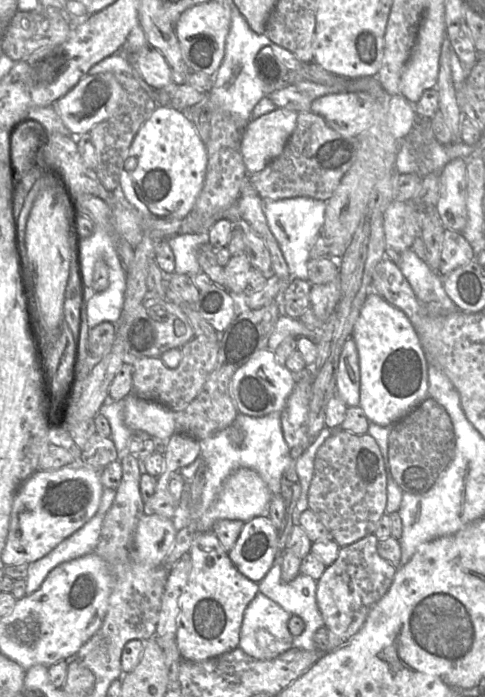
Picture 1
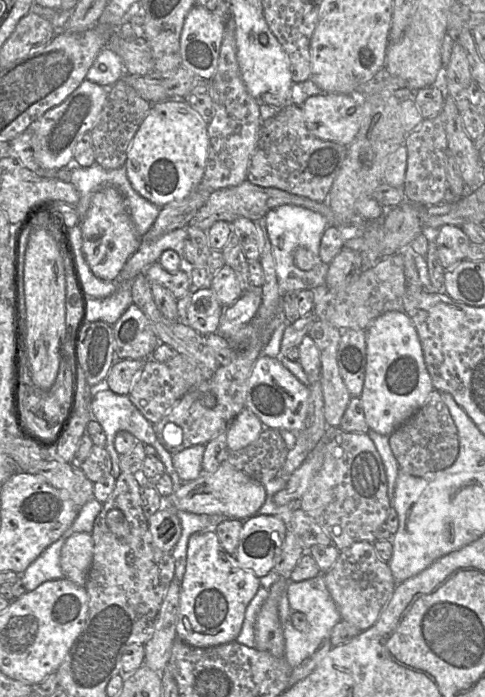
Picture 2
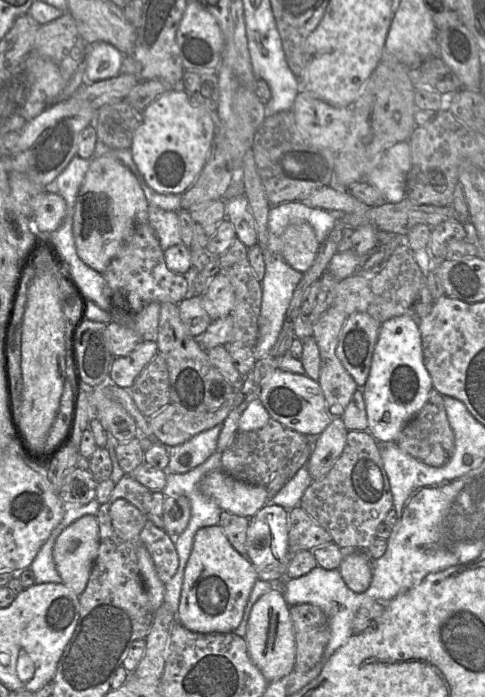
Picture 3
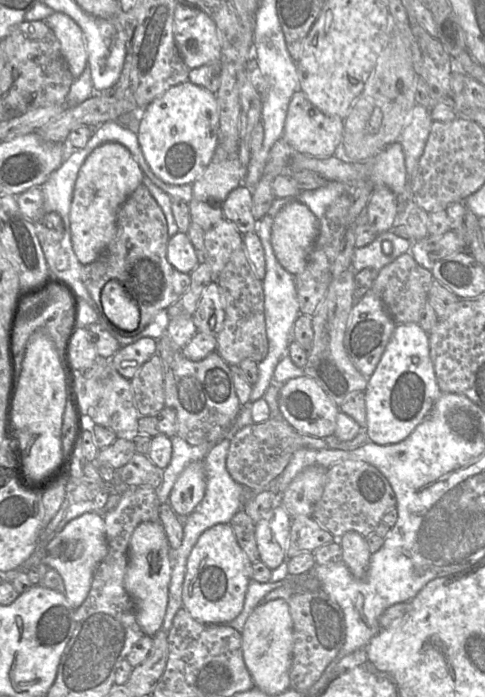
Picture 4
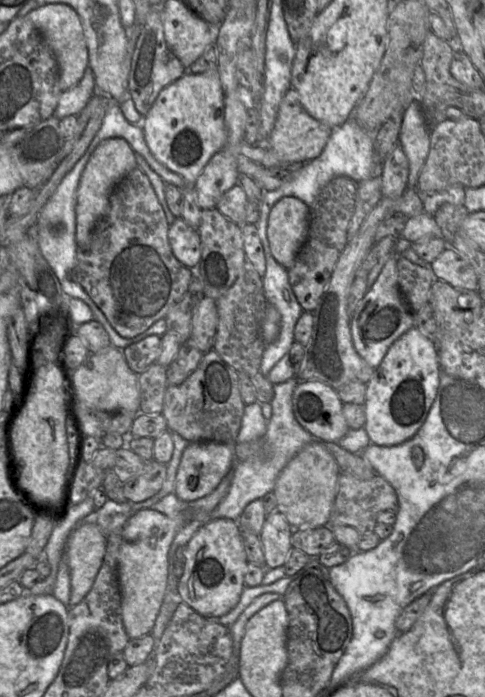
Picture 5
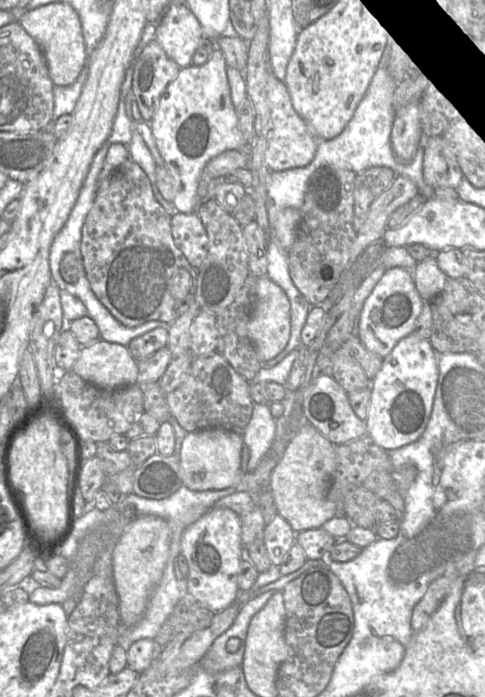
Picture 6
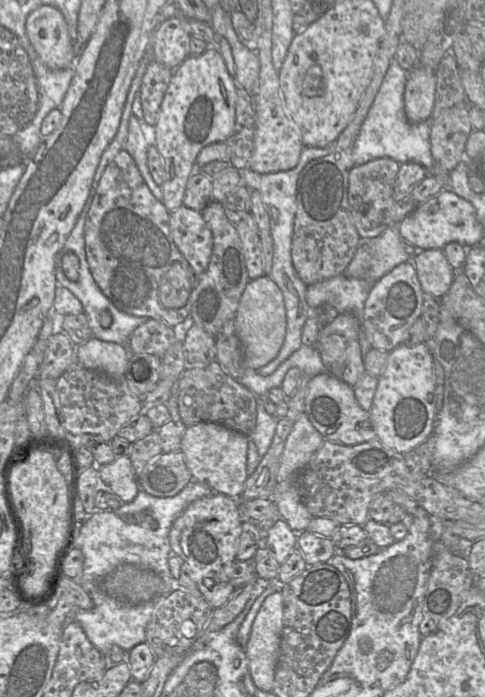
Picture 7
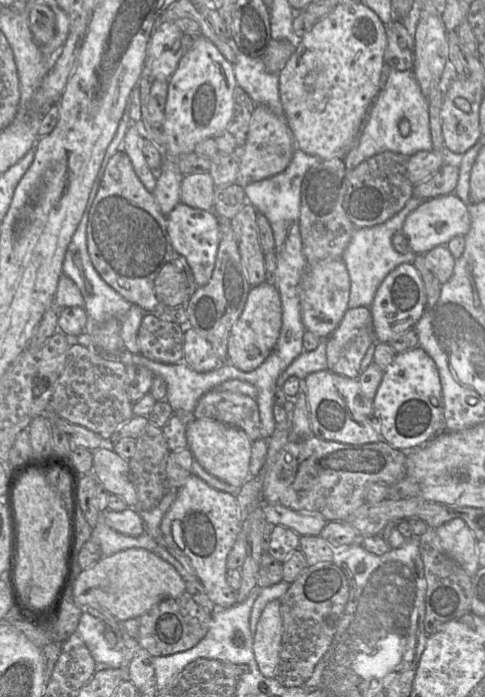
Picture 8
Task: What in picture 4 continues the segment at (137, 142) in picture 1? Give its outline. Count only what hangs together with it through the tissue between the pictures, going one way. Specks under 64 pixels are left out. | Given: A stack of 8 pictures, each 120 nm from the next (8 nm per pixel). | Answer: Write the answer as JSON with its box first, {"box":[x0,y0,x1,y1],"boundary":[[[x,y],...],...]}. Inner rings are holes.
{"box":[137,80,218,185],"boundary":[[[187,80],[170,87],[140,109],[137,137],[144,158],[157,178],[167,184],[192,185],[214,155],[218,145],[218,131],[216,93]]]}

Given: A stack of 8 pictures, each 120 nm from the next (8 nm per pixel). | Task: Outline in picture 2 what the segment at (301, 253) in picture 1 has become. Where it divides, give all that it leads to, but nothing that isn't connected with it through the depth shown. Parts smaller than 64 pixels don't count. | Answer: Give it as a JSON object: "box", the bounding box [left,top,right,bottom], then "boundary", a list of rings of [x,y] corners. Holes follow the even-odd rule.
{"box":[266,205,329,295],"boundary":[[[281,205],[270,210],[266,216],[267,232],[272,245],[275,259],[276,275],[280,295],[286,292],[300,291],[304,289],[321,291],[325,287],[329,264],[320,262],[311,270],[301,270],[295,265],[294,251],[299,247],[310,250],[316,259],[320,259],[320,242],[329,222],[322,214],[308,208],[297,205]]]}

